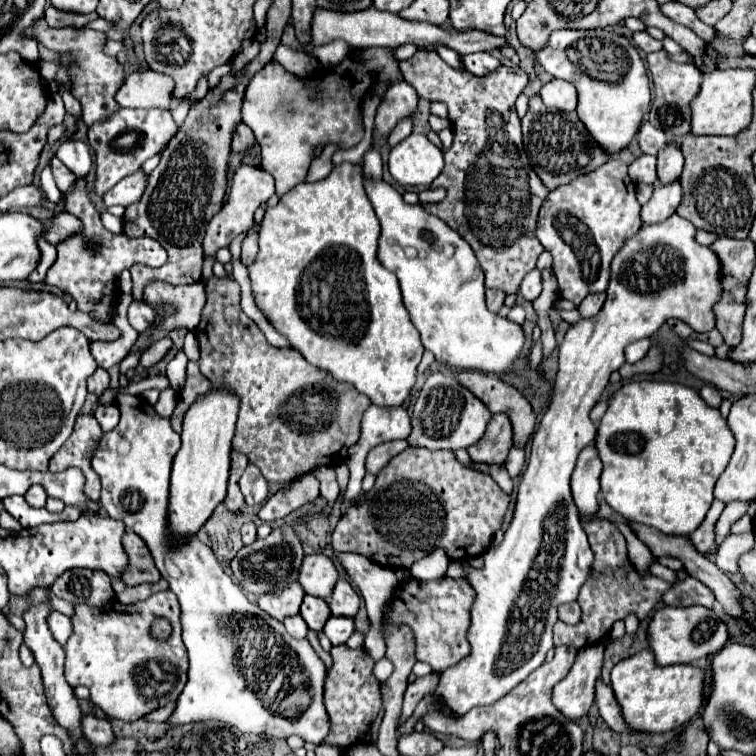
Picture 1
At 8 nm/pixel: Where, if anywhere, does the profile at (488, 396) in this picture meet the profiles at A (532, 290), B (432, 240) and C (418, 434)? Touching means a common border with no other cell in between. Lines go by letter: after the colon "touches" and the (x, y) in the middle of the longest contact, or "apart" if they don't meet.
A: apart
B: touches (479, 371)
C: touches (471, 392)

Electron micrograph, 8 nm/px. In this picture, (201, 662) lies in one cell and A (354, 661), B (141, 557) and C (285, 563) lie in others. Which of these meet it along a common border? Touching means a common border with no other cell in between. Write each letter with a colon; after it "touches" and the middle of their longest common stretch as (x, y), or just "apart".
A: touches (325, 707)
B: touches (148, 549)
C: touches (239, 585)

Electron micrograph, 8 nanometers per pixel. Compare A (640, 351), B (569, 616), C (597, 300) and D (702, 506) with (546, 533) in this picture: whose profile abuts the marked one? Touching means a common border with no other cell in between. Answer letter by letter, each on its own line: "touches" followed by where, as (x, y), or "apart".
A: touches (630, 343)
B: touches (563, 604)
C: touches (599, 310)
D: touches (595, 434)

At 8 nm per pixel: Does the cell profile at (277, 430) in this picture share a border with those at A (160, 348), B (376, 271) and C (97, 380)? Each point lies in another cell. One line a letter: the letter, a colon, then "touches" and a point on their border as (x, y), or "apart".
A: apart
B: touches (331, 374)
C: apart

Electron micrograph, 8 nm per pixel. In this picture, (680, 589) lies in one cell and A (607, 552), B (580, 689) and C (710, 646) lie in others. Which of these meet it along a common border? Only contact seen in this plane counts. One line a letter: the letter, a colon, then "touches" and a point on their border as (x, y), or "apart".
A: touches (665, 592)
B: apart
C: touches (688, 606)

